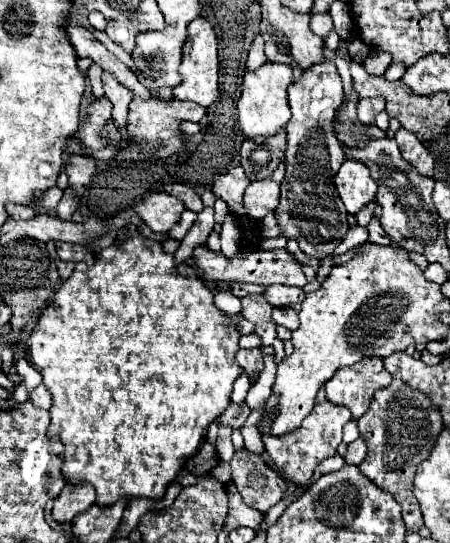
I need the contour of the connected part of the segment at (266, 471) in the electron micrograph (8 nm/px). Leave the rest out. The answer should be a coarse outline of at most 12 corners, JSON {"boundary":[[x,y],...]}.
{"boundary":[[236,451],[232,481],[244,503],[266,513],[286,493],[260,455]]}

